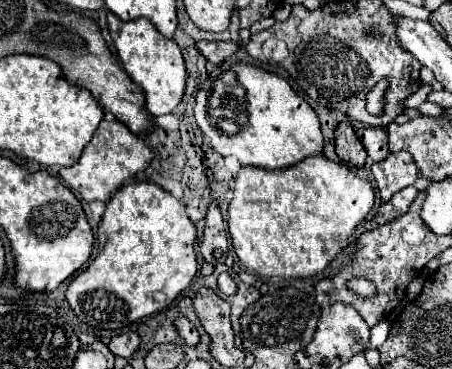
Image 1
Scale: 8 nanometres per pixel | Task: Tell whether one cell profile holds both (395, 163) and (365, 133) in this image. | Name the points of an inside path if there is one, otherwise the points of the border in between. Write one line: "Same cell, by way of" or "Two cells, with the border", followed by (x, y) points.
Two cells, with the border (370, 163), (381, 162), (382, 160), (385, 160), (388, 157), (388, 154), (391, 152)

